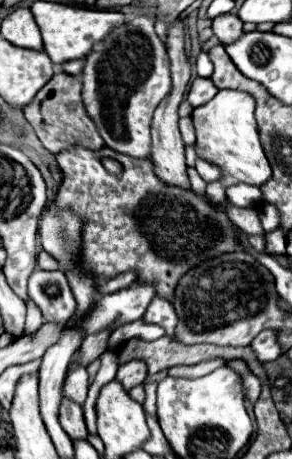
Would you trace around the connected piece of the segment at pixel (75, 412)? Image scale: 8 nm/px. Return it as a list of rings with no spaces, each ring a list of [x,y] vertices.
[[[63,398],[61,402],[61,426],[65,428],[65,432],[69,434],[71,440],[79,440],[79,438],[87,438],[87,426],[83,420],[83,408],[75,402],[69,402],[67,398]]]

